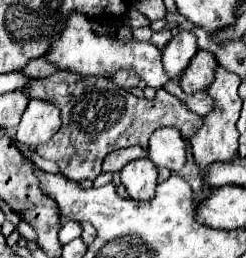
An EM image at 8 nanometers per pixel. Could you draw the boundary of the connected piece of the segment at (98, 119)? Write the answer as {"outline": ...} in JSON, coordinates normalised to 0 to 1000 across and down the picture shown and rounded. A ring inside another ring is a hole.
{"outline":[[[215,283],[183,306],[142,306],[85,360],[118,384],[199,391],[248,422],[248,500],[240,539],[207,539],[183,562],[150,570],[150,593],[240,640],[248,671],[289,702],[378,702],[411,671],[411,632],[427,601],[492,570],[565,562],[581,578],[606,570],[606,531],[630,500],[703,492],[736,508],[736,531],[776,539],[817,492],[817,446],[785,438],[736,384],[646,345],[630,384],[549,376],[508,345],[484,345],[451,306],[362,306],[313,314],[313,298],[280,298],[272,283]]]}

